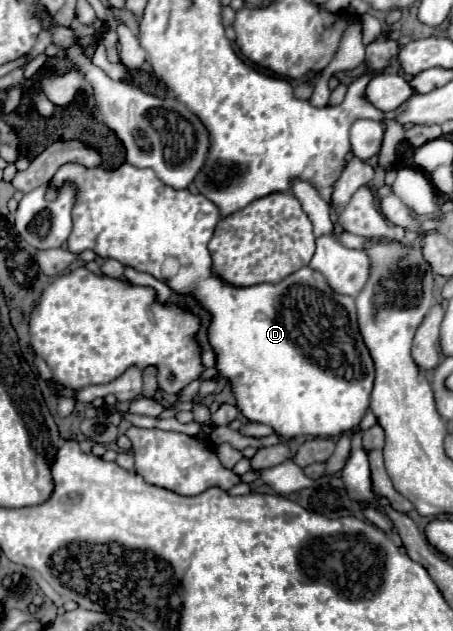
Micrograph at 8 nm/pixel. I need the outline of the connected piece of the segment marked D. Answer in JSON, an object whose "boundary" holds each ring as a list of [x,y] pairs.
{"boundary":[[[123,163],[115,171],[105,171],[103,167],[83,169],[81,165],[63,165],[51,181],[51,197],[55,197],[55,189],[63,181],[75,181],[79,189],[73,209],[71,243],[67,243],[67,249],[75,255],[91,249],[101,257],[117,259],[123,265],[167,281],[167,285],[171,285],[171,289],[177,293],[191,293],[195,299],[199,299],[199,303],[213,317],[209,341],[217,353],[219,373],[231,381],[237,407],[249,421],[265,423],[281,437],[313,435],[337,439],[343,433],[359,429],[359,423],[369,409],[375,367],[359,335],[353,297],[335,293],[327,285],[325,277],[315,273],[311,267],[291,273],[279,285],[227,285],[223,279],[213,275],[211,255],[207,249],[215,225],[219,223],[219,209],[203,195],[193,195],[187,189],[177,191],[163,185],[153,169],[139,169],[129,163]]]}

